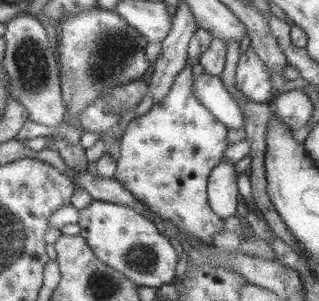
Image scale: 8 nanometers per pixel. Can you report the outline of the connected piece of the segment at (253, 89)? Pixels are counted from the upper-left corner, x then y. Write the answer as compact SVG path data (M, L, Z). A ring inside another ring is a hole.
M250 45L239 55L235 66L235 87L256 103L271 104L274 99L269 70L260 64Z

